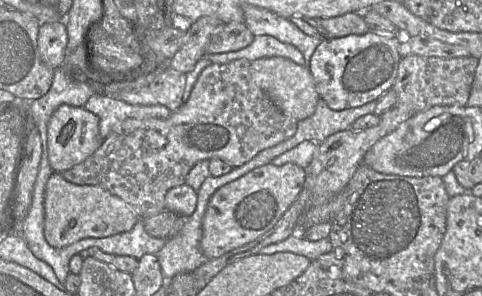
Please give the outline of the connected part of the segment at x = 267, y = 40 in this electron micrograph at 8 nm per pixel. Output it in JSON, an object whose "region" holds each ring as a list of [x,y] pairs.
{"region":[[[270,35],[255,36],[250,45],[237,51],[205,53],[203,57],[217,64],[226,64],[238,59],[247,59],[251,62],[265,57],[284,57],[298,65],[305,65],[303,54],[295,46],[283,43]]]}

